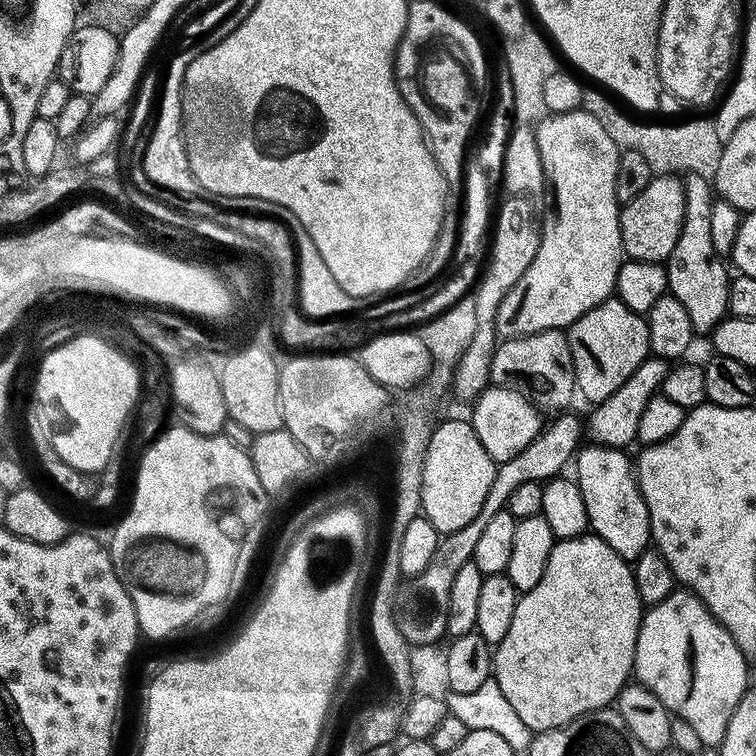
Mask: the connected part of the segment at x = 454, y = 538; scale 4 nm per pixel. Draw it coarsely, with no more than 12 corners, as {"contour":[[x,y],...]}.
{"contour":[[572,410],[503,461],[474,522],[447,533],[396,594],[409,645],[439,645],[450,586],[522,482],[557,479],[586,424]]}

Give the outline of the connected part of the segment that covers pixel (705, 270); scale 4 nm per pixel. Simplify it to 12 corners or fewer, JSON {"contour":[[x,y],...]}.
{"contour":[[684,180],[668,292],[693,333],[729,315],[730,268],[714,250],[709,180]]}

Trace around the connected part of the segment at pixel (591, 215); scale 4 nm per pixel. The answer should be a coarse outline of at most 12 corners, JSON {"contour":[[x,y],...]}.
{"contour":[[583,110],[545,115],[556,217],[500,338],[571,328],[615,293],[621,149]]}

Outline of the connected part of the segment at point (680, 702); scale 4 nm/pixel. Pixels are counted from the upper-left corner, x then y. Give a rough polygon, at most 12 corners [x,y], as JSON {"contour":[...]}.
{"contour":[[694,593],[645,611],[632,671],[706,746],[750,687]]}

